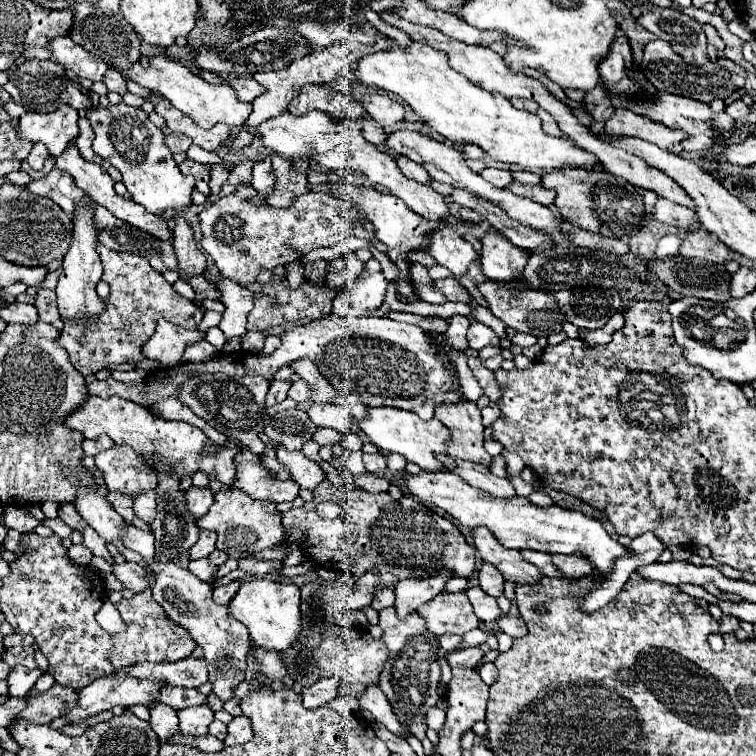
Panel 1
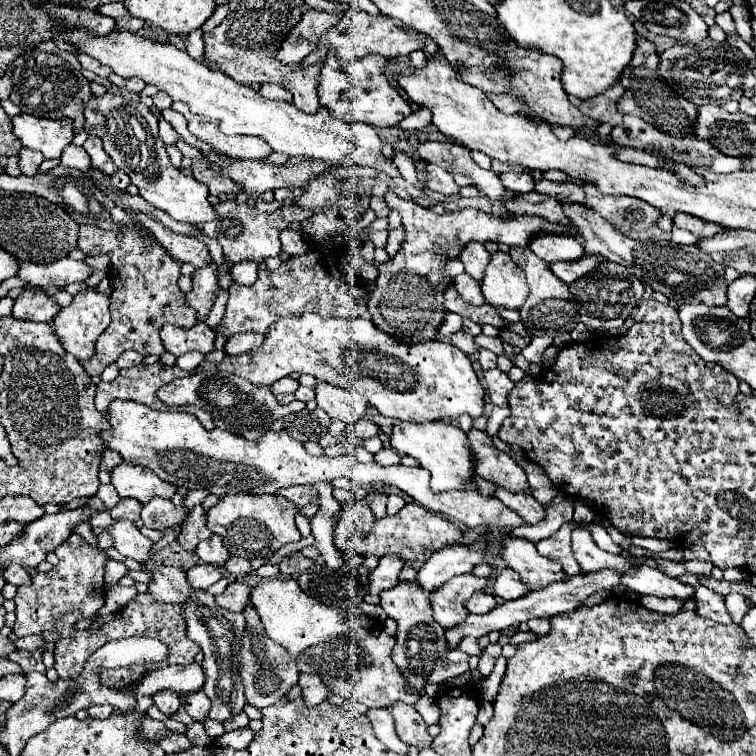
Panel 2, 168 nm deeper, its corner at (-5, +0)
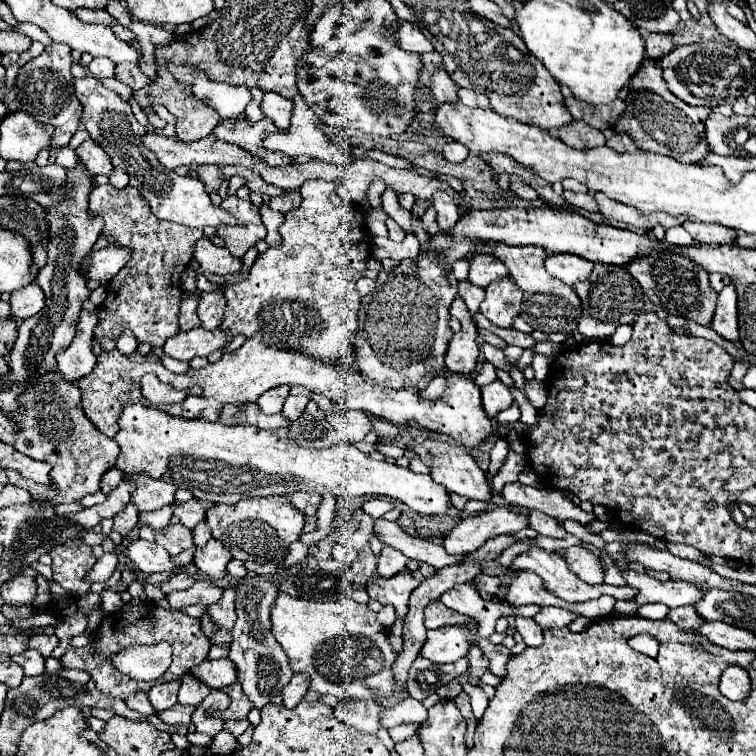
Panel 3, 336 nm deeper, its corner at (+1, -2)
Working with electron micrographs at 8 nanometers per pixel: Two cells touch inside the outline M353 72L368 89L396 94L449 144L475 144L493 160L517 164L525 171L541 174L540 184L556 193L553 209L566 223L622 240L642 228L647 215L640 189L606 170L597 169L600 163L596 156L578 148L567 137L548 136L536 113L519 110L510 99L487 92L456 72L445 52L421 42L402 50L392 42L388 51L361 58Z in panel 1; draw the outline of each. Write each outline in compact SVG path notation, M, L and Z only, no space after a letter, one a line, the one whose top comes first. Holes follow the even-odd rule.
M392 42L392 47L388 51L373 53L361 58L353 72L359 83L367 84L368 89L396 94L406 104L409 104L422 121L454 146L475 144L493 160L517 164L517 166L525 168L525 171L539 174L554 169L571 168L594 171L600 166L596 156L578 148L567 137L548 136L543 130L541 118L536 113L519 110L512 105L510 99L504 98L498 93L487 92L486 89L474 84L466 76L452 68L449 64L448 54L435 50L425 43L414 42L409 49L402 50Z
M554 169L542 173L540 184L556 193L553 209L559 219L608 238L626 240L637 233L647 218L642 191L606 170Z

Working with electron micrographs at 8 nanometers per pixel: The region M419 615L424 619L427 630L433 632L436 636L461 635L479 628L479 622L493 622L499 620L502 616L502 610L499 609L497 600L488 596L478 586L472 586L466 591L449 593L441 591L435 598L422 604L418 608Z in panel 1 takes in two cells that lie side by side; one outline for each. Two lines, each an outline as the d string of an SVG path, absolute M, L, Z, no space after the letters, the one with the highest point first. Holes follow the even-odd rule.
M472 586L466 590L466 594L473 607L473 613L475 616L483 622L493 622L499 620L502 616L502 610L499 609L497 600L488 596L481 588L478 586Z
M441 591L435 598L418 608L427 630L436 636L461 635L479 628L480 620L473 613L466 591Z

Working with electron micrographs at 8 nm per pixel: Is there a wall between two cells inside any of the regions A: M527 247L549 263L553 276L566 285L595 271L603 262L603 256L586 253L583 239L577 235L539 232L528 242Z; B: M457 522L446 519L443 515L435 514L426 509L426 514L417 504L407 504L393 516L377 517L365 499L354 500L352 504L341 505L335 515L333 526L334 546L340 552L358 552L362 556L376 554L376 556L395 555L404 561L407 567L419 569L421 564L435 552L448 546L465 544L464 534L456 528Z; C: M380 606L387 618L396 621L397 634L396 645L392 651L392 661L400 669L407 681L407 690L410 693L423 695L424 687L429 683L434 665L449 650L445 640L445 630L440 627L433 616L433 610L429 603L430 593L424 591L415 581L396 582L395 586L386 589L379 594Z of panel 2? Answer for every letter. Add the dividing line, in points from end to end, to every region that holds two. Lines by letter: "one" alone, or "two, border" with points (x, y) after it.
A: two, border (586, 254), (575, 259), (557, 260), (549, 263)
B: one
C: one

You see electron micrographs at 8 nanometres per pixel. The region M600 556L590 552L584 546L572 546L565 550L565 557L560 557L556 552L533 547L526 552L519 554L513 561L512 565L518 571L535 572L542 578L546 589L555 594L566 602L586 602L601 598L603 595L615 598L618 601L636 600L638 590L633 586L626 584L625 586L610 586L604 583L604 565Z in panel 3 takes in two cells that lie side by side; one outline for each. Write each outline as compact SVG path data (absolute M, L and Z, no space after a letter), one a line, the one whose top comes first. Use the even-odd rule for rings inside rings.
M572 546L565 550L565 562L574 574L590 584L604 583L604 565L600 556L584 546Z
M533 547L519 554L512 565L520 572L529 571L538 574L538 576L542 578L543 584L546 585L546 589L548 589L551 594L555 594L555 596L566 600L566 602L586 602L587 600L601 598L603 595L615 598L618 601L631 601L636 600L638 597L638 590L635 590L633 586L628 584L625 586L610 586L610 584L605 583L590 584L584 582L574 574L573 570L570 570L570 567L568 567L568 564L565 562L565 557L560 557L556 552L550 552L542 548Z

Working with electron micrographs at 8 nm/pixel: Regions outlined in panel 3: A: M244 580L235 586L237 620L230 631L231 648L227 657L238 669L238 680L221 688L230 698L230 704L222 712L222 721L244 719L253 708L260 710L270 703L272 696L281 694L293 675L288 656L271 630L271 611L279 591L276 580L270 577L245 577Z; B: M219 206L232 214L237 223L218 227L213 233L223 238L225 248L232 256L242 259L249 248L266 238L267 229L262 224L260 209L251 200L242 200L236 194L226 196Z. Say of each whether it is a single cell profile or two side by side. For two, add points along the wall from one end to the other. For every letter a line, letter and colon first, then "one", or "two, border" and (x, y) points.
A: two, border (237, 681), (244, 690), (245, 696), (255, 707)
B: one

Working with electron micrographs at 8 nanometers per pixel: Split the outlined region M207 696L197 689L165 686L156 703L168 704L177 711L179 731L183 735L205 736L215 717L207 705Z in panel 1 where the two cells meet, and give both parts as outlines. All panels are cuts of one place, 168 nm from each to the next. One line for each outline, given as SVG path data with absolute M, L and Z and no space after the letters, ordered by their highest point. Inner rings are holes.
M165 686L159 693L156 703L168 704L171 708L179 711L190 706L198 706L207 702L207 696L197 689Z
M207 703L198 706L190 706L177 711L179 731L183 735L195 737L205 736L215 717Z

